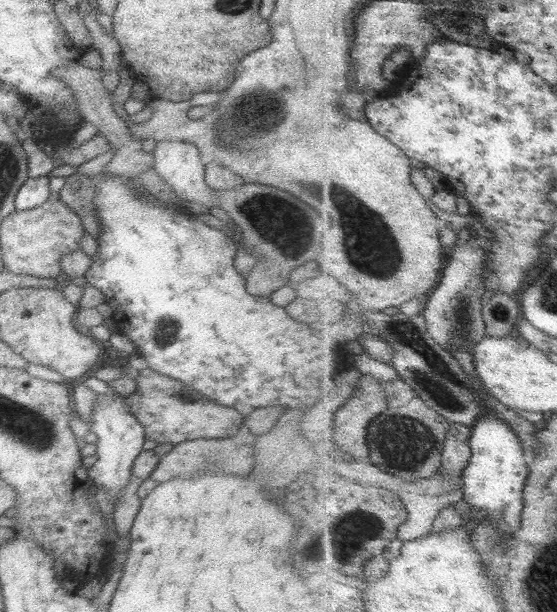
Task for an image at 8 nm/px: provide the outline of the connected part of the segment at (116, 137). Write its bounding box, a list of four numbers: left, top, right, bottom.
[54,65,154,177]

